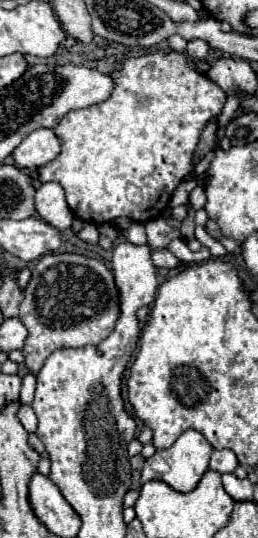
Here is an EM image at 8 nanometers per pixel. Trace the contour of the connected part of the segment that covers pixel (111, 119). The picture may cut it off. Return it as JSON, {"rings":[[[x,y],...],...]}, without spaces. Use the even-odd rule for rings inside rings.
{"rings":[[[174,50],[148,52],[140,58],[128,58],[120,70],[112,72],[116,88],[112,96],[92,108],[68,112],[54,128],[62,150],[60,154],[38,168],[38,182],[58,182],[66,192],[66,202],[74,216],[84,222],[104,224],[120,216],[136,222],[148,222],[170,206],[172,192],[182,178],[192,170],[192,154],[200,142],[200,134],[210,120],[216,120],[224,108],[226,94],[218,84],[188,68],[188,58]]]}

